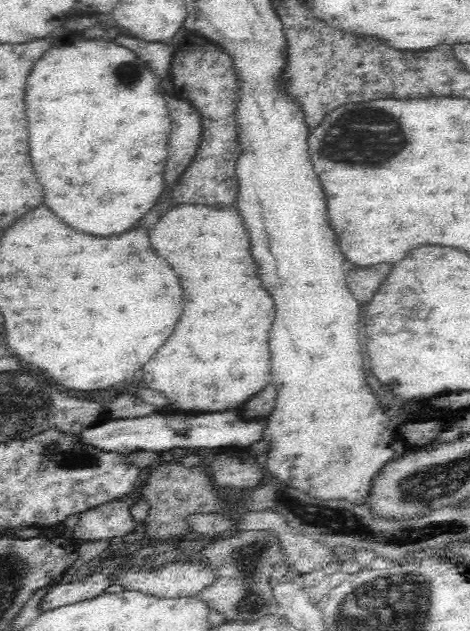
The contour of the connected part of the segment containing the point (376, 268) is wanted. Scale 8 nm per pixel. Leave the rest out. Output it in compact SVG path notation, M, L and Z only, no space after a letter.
M370 264L346 272L346 280L354 298L358 298L360 302L370 300L388 276L388 270L392 270L392 264Z

